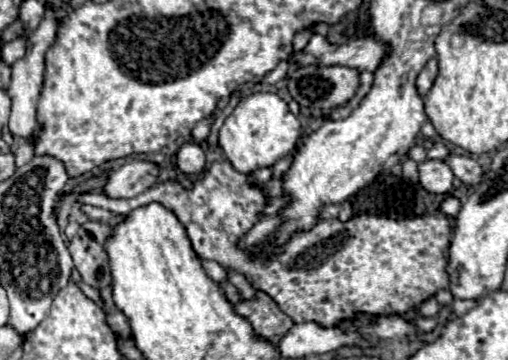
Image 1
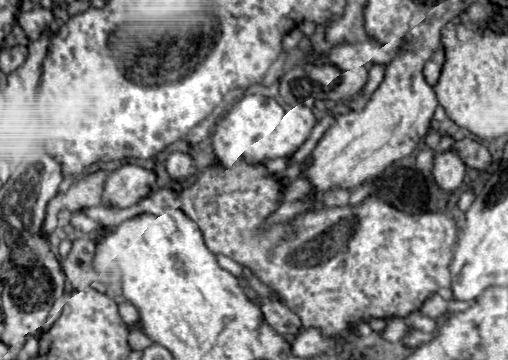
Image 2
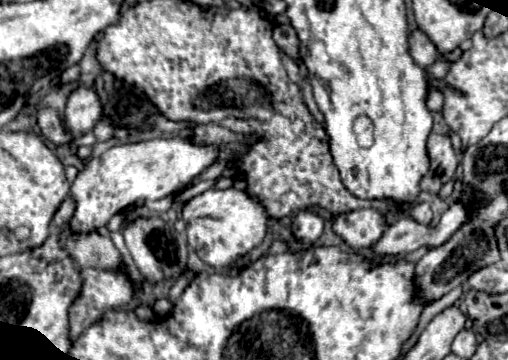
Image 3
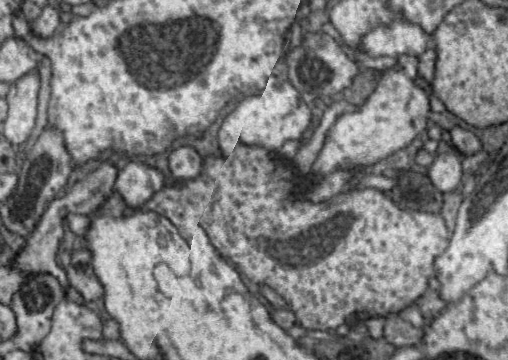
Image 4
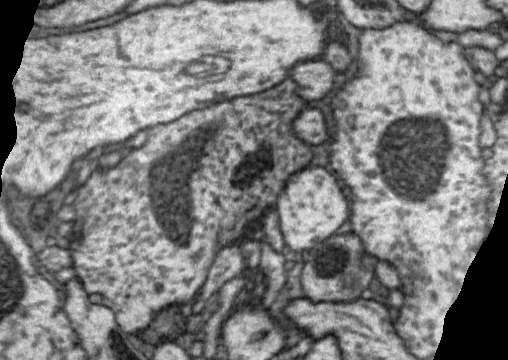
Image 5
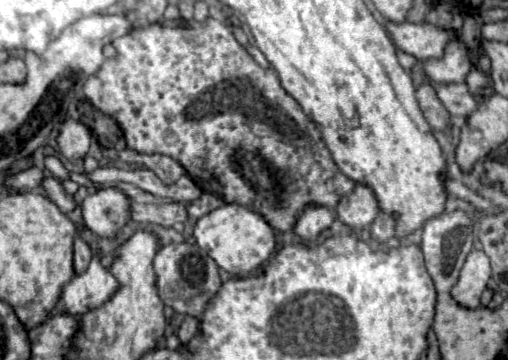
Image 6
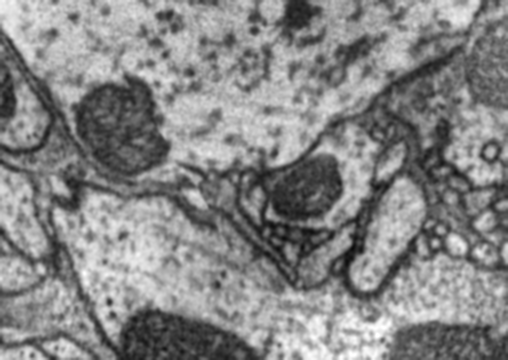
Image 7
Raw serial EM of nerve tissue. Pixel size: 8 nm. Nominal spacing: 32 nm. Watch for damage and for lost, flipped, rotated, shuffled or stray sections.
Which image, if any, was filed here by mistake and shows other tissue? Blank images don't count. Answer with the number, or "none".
7

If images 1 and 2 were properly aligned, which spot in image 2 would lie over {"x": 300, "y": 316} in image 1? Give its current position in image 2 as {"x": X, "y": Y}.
{"x": 308, "y": 317}

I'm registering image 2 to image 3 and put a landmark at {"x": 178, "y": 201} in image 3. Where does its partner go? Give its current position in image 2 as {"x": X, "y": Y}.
{"x": 322, "y": 122}

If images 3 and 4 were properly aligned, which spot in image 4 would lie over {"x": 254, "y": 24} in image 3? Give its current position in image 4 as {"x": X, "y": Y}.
{"x": 316, "y": 318}

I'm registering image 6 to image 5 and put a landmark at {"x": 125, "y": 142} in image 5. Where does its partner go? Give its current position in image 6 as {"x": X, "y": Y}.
{"x": 259, "y": 51}

